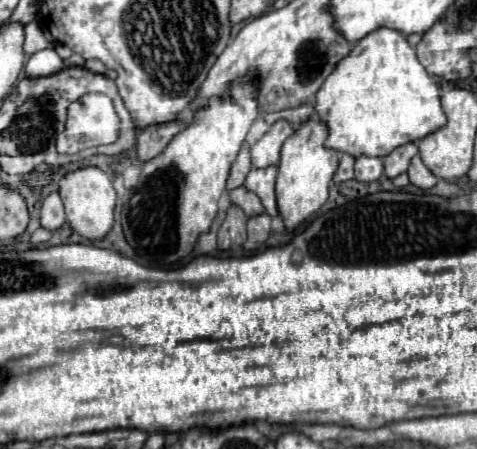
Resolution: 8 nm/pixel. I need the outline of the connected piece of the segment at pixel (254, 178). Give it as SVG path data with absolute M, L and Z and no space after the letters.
M264 167L264 169L252 169L244 181L244 187L252 193L256 193L266 209L268 215L276 217L278 207L276 207L276 195L274 195L274 183L276 183L276 173L278 167Z

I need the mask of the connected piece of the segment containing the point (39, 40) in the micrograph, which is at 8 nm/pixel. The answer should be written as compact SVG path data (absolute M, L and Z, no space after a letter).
M28 23L24 27L24 33L26 33L26 39L24 39L24 53L32 55L40 49L48 49L48 47L54 47L54 41L52 41L52 35L46 31L46 29L40 29L38 23Z

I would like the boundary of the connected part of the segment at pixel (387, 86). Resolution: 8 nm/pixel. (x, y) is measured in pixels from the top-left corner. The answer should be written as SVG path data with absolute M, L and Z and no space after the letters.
M384 27L362 37L354 49L338 61L336 69L326 77L324 85L316 93L316 113L328 127L326 147L352 157L386 157L392 149L426 137L428 133L440 129L446 121L446 115L440 107L438 83L420 65L414 47L408 45L404 35Z

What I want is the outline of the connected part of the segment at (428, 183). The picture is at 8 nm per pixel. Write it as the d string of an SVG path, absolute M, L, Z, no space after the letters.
M416 155L408 167L408 175L410 175L410 183L420 187L420 189L430 189L438 183L436 175L422 163L420 155Z

